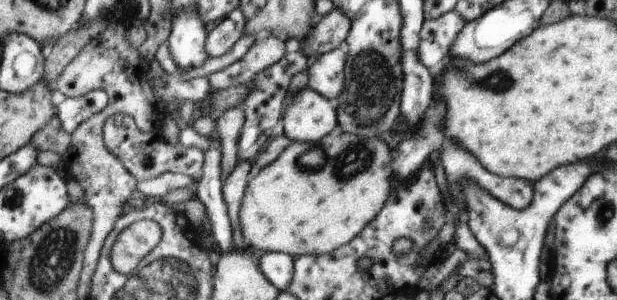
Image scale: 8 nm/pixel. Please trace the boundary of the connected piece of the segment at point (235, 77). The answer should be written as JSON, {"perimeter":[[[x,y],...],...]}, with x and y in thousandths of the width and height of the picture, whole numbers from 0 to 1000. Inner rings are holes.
{"perimeter":[[[444,113],[417,120],[410,160],[391,200],[360,237],[337,250],[344,287],[358,300],[394,277],[405,280],[420,240],[449,213],[462,187],[459,143],[460,137]]]}

